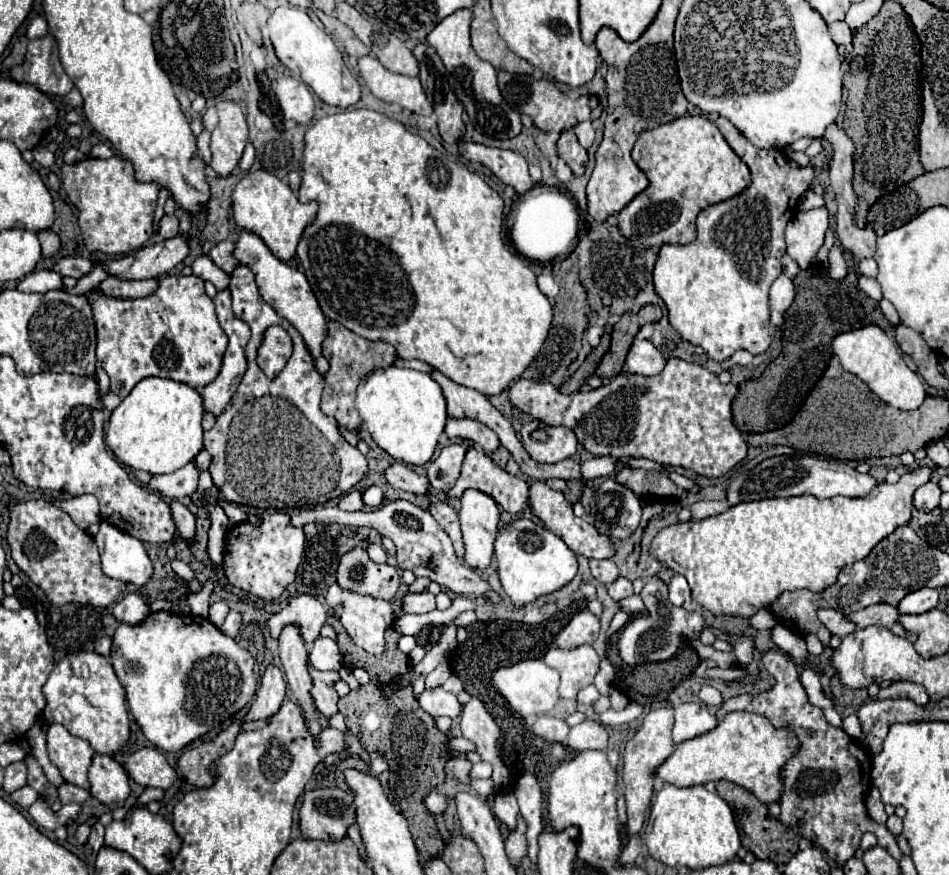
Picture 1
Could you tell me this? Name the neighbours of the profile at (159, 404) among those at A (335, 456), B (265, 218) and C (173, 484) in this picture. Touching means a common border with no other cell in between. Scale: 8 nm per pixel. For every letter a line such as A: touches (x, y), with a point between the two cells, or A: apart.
A: touches (203, 440)
B: apart
C: touches (175, 469)

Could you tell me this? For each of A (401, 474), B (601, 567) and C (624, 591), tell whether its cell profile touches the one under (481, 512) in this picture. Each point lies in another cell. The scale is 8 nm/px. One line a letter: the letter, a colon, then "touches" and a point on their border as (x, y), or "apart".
A: apart
B: apart
C: apart

